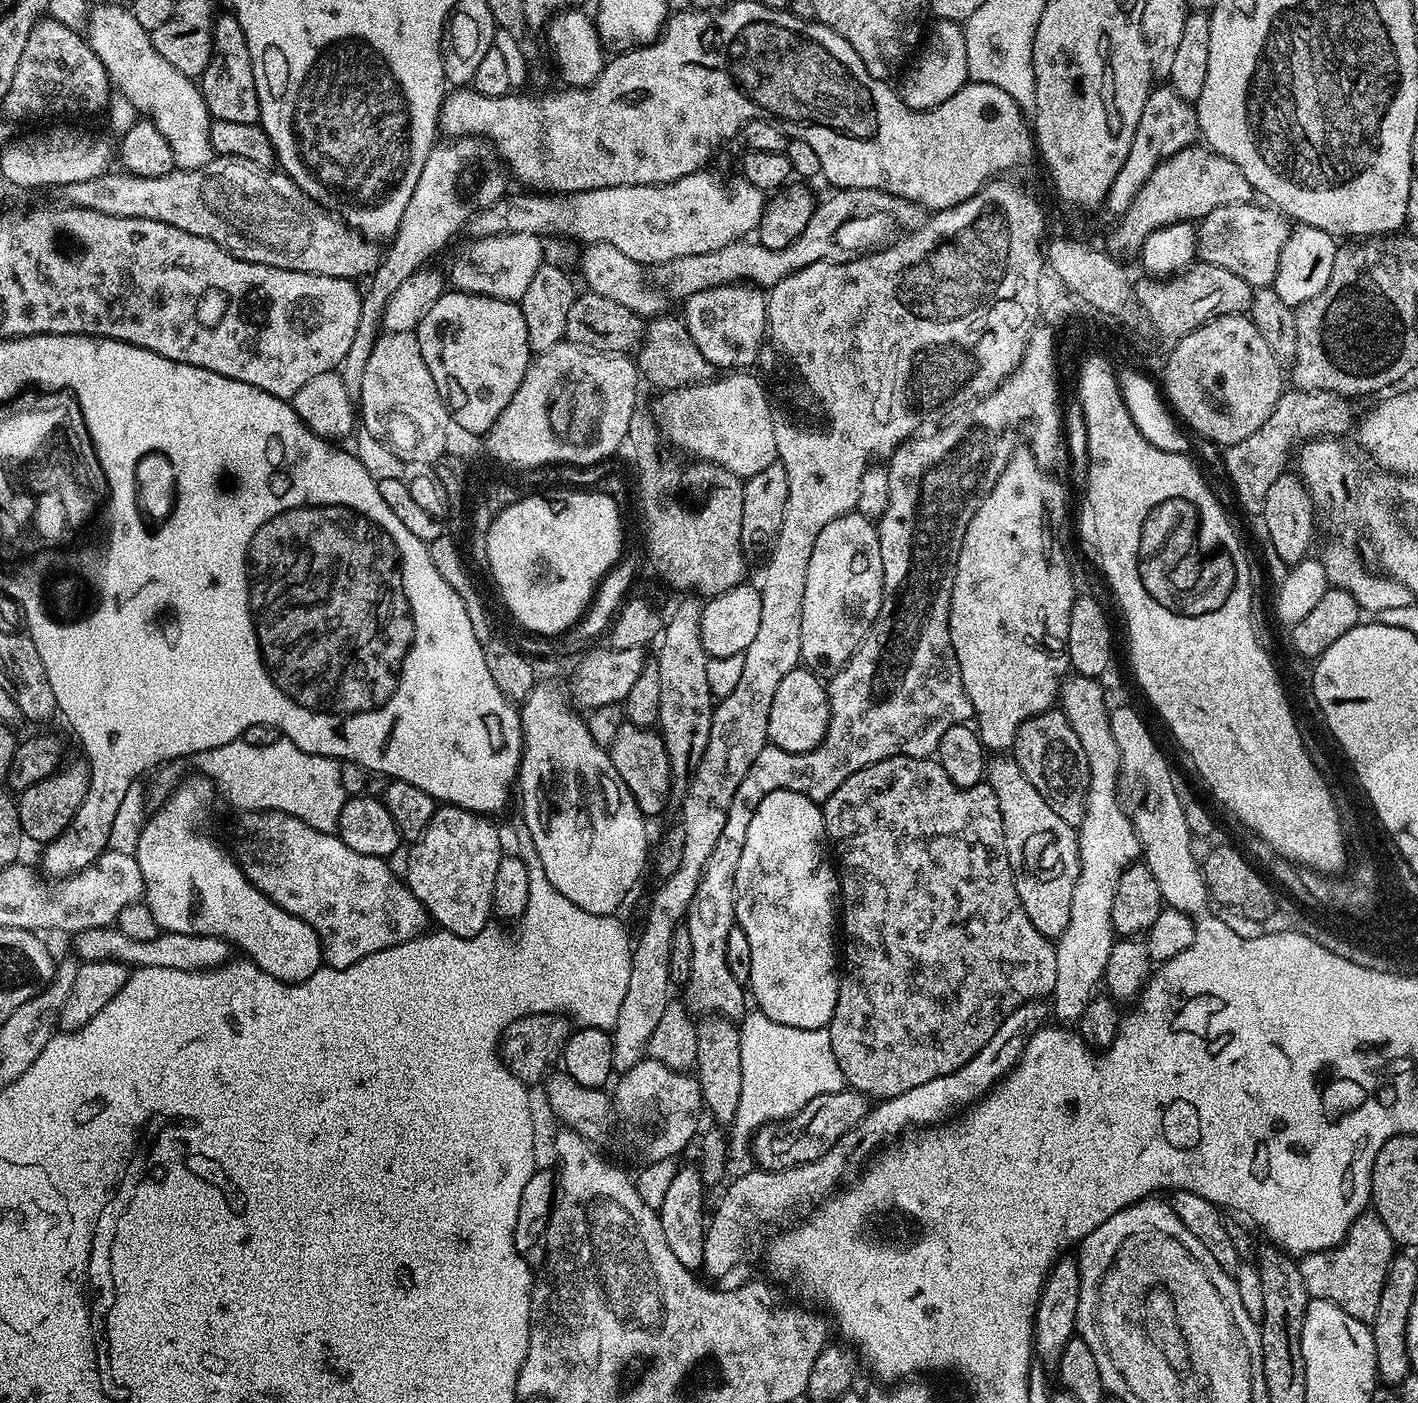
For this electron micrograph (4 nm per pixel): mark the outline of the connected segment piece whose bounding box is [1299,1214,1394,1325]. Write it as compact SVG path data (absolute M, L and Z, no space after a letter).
M1365 1214L1350 1226L1343 1244L1328 1248L1325 1252L1310 1252L1299 1261L1302 1282L1306 1282L1306 1290L1311 1299L1334 1302L1334 1306L1346 1310L1350 1318L1358 1318L1363 1324L1371 1325L1374 1314L1378 1314L1382 1286L1386 1282L1393 1255L1392 1235L1380 1217Z

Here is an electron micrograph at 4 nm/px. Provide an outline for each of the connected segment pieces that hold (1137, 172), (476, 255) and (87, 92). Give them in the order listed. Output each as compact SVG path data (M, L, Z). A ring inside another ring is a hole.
M1171 86L1153 87L1146 98L1146 106L1142 106L1142 118L1138 118L1138 130L1134 142L1130 146L1130 154L1108 191L1106 208L1113 214L1119 214L1134 202L1138 190L1154 174L1165 156L1178 154L1178 150L1191 148L1200 136L1200 127L1196 117L1196 109L1189 101L1178 95Z
M519 232L518 234L502 234L501 236L482 236L471 241L473 244L469 248L464 248L452 260L452 280L450 276L450 284L457 292L477 292L480 296L493 296L499 300L511 300L518 302L526 294L526 289L530 287L530 281L534 279L534 274L538 274L540 265L545 263L546 256L544 256L545 241L539 236L535 236L532 232Z
M44 18L32 27L26 48L6 98L2 101L4 116L16 124L35 120L52 120L55 116L92 116L109 107L110 81L102 62L87 41L73 27Z

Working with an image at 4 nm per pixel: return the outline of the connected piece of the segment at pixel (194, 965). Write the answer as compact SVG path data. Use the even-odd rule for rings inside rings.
M115 927L90 928L75 933L76 952L81 961L119 960L122 964L140 968L177 968L178 970L211 970L229 963L230 945L216 936L191 936L177 932L164 932L152 940L126 938ZM136 964L136 965L135 965Z

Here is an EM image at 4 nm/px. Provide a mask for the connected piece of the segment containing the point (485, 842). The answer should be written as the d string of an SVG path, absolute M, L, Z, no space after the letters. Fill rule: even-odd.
M441 803L426 830L408 852L408 889L441 929L455 936L476 936L493 915L494 874L502 855L500 836L487 815Z

